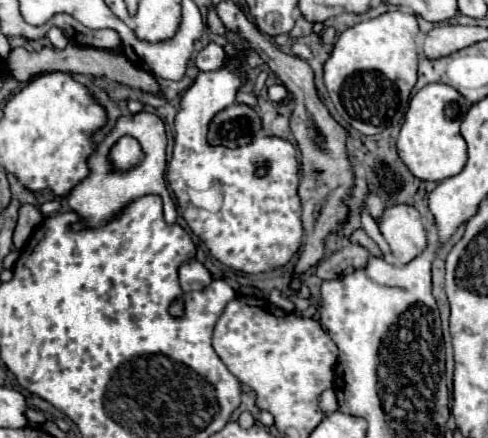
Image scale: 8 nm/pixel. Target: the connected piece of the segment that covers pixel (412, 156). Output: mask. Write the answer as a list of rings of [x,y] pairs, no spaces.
[[[428,84],[410,100],[396,148],[400,160],[416,178],[442,182],[462,172],[462,166],[466,166],[466,142],[460,136],[460,122],[468,108],[470,104],[466,98],[462,98],[462,94],[458,94],[458,90],[448,84]]]

